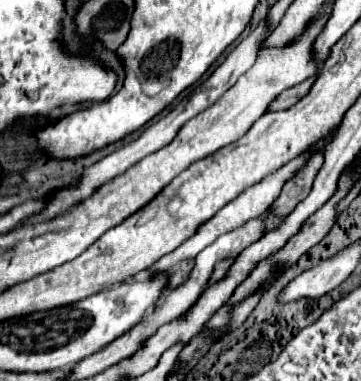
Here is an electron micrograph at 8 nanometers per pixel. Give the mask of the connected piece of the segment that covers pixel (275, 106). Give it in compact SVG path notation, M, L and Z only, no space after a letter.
M312 76L312 78L308 78L308 80L300 82L300 84L284 90L284 92L272 102L272 106L270 106L268 110L288 110L288 108L294 106L296 102L300 102L300 98L304 98L304 94L308 94L308 90L312 88L312 82L314 82L314 80L316 80L316 76Z

